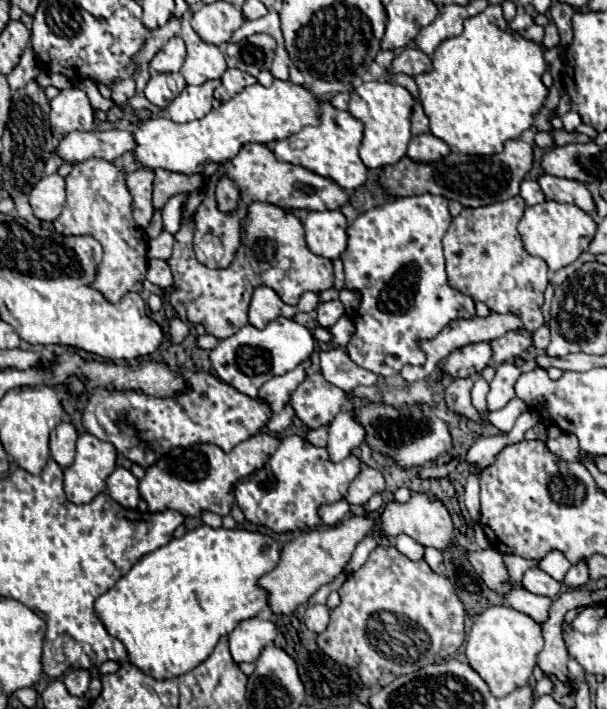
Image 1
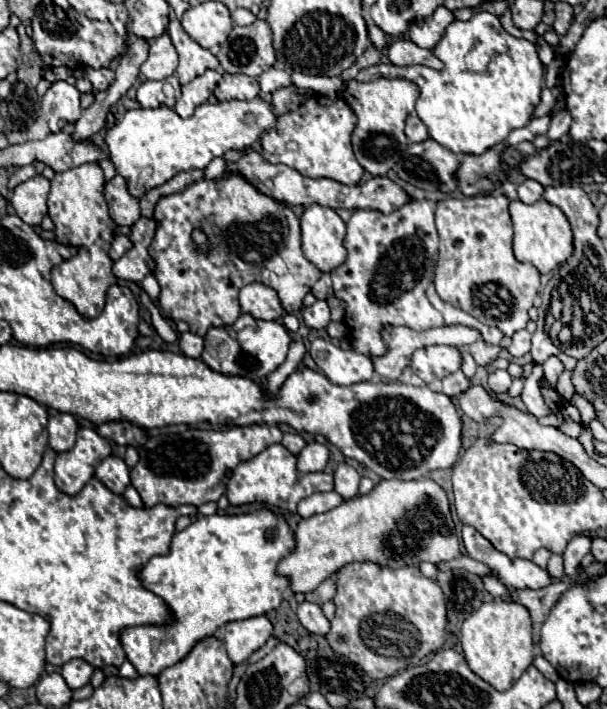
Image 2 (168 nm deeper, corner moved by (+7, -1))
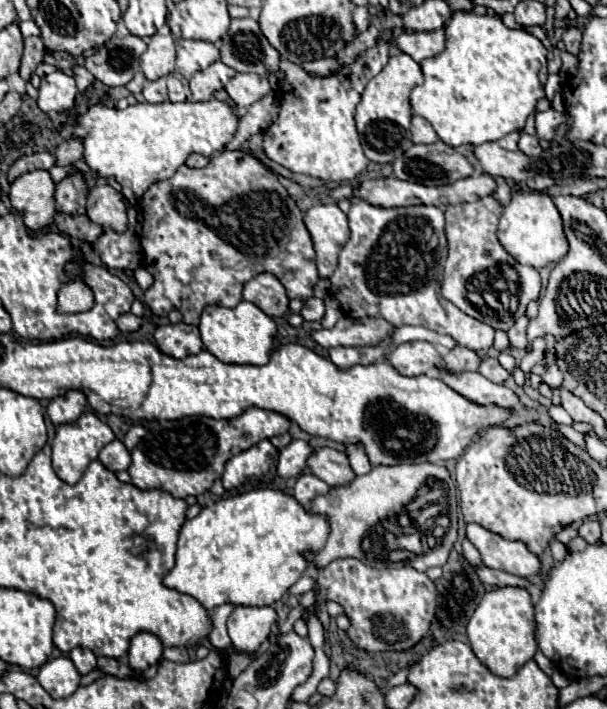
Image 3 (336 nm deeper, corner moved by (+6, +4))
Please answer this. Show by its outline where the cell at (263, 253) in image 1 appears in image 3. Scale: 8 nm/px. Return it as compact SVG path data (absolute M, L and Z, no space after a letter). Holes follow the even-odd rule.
M242 150L214 154L204 168L188 168L182 164L172 178L154 182L144 192L138 210L144 220L140 232L144 268L154 278L154 284L144 292L144 304L156 316L168 316L168 310L176 308L184 314L186 324L196 326L202 306L222 304L234 308L242 300L242 286L254 278L254 274L264 270L280 278L288 298L306 300L312 296L312 288L318 282L312 258L316 254L310 234L302 222L302 212L284 190L278 176Z

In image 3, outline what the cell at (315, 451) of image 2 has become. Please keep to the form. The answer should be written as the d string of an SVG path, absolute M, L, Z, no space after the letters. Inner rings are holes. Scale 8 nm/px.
M292 440L286 448L280 450L276 474L280 478L296 478L306 468L306 454L310 454L310 446L304 440Z

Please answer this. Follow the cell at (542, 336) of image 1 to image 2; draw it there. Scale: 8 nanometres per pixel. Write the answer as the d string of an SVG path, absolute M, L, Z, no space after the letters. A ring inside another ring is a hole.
M527 329L517 331L517 333L513 335L513 343L511 343L511 347L509 347L509 353L511 353L513 357L523 357L525 353L529 353L529 349L531 349L531 333L529 333Z

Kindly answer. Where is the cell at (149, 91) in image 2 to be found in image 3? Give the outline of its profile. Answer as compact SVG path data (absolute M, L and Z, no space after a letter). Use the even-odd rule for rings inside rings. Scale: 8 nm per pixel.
M160 78L160 80L154 80L154 82L148 82L148 86L144 88L144 98L146 102L166 102L168 100L168 90L166 90L166 78Z

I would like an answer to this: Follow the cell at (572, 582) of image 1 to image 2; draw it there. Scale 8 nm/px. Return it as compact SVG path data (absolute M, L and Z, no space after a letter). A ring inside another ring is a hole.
M579 535L577 539L571 539L565 553L563 553L563 559L565 559L565 575L567 577L575 577L577 575L577 569L581 565L581 559L589 553L589 547L591 547L591 539L585 539L583 535Z

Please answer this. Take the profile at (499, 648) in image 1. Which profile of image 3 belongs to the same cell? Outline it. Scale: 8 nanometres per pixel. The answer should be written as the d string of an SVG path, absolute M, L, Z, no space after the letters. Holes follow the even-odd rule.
M504 586L484 594L476 612L472 614L468 628L466 628L470 646L494 674L502 674L502 678L510 678L522 668L538 650L536 642L536 622L534 622L534 608L526 588L518 586Z

